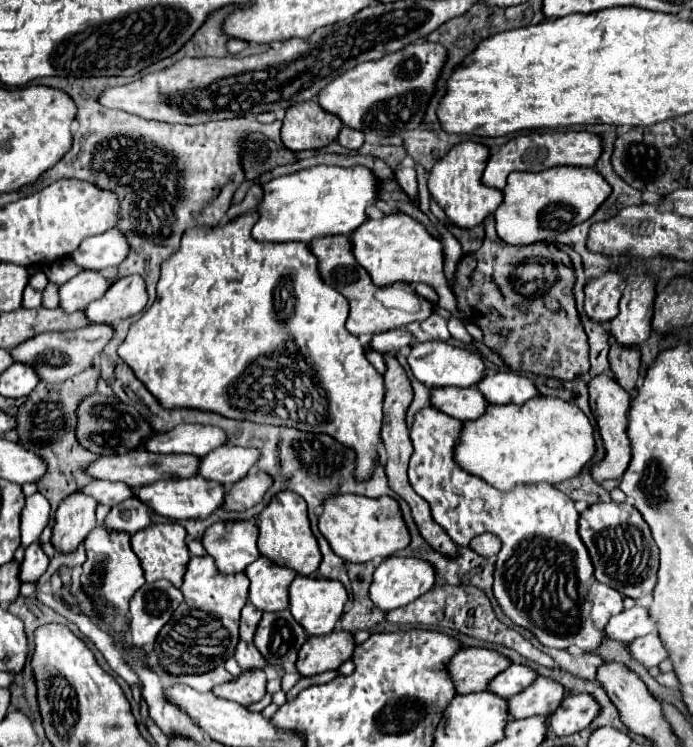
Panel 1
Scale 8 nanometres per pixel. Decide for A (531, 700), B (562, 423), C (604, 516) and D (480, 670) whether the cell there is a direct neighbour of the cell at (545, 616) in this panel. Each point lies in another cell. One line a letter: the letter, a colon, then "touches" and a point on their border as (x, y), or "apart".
A: apart
B: touches (477, 474)
C: touches (592, 561)
D: apart

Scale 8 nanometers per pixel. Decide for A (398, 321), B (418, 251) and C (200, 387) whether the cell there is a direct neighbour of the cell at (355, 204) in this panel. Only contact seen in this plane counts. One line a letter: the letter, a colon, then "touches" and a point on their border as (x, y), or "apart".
A: touches (329, 235)
B: touches (359, 226)
C: touches (271, 240)

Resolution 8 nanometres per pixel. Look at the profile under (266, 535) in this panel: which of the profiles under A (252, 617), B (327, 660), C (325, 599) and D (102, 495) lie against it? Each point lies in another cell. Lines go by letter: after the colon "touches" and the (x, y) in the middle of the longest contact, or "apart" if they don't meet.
A: apart
B: apart
C: touches (305, 575)
D: apart

